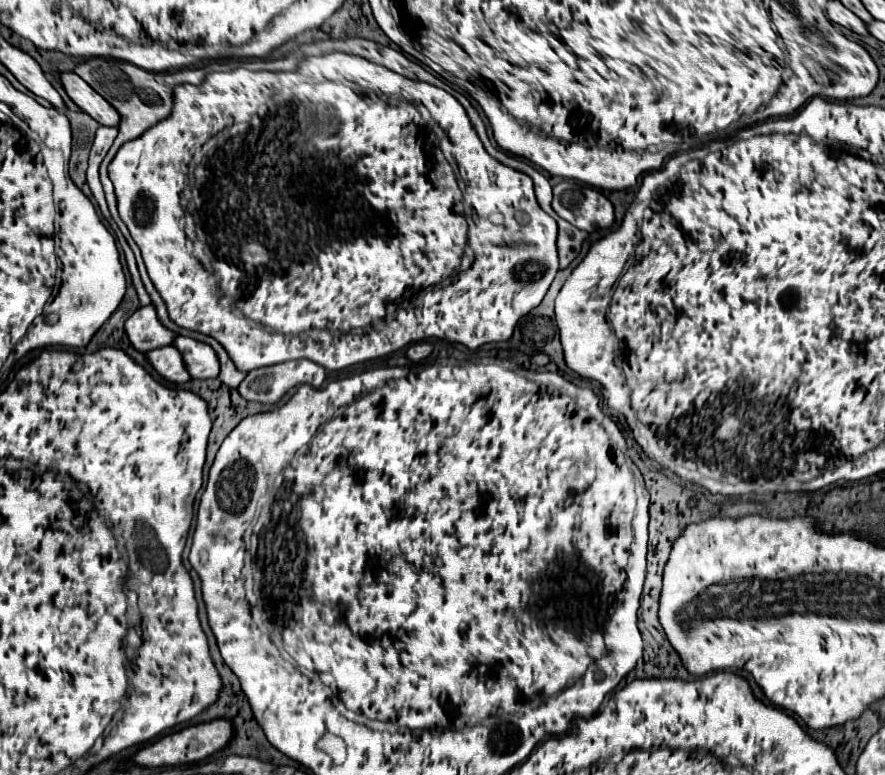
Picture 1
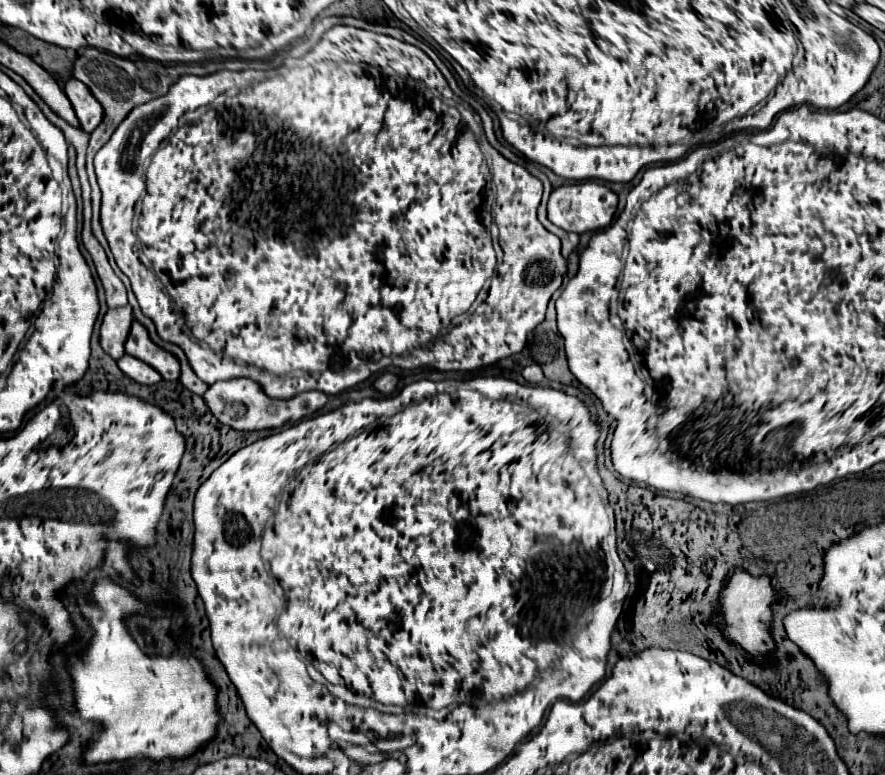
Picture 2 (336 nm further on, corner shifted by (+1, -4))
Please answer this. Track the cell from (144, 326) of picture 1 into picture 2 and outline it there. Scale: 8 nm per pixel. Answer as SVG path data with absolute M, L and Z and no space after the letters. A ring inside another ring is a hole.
M122 306L122 308L112 308L104 314L102 326L100 326L100 346L106 354L110 354L114 360L124 356L124 342L130 332L132 324L132 306Z

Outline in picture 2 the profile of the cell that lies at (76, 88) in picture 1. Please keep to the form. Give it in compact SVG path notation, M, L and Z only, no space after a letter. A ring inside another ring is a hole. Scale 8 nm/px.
M70 78L64 86L66 96L70 98L74 112L80 120L80 126L84 132L92 132L102 122L102 106L94 100L92 92L76 78Z

